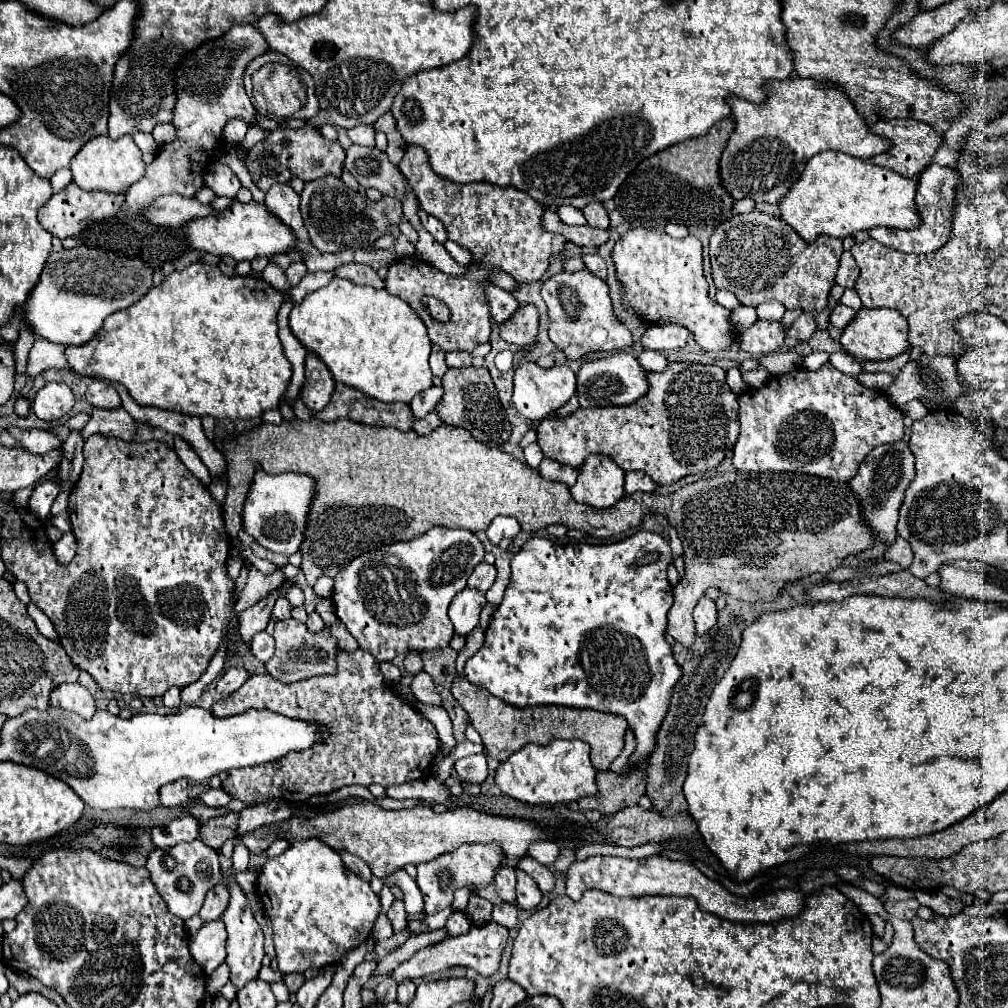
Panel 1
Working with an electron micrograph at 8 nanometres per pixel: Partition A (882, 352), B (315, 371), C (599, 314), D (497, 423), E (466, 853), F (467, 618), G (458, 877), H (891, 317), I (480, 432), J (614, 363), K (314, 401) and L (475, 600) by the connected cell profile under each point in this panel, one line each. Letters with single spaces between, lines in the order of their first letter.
A H
B K
C
D I
E G
F L
J

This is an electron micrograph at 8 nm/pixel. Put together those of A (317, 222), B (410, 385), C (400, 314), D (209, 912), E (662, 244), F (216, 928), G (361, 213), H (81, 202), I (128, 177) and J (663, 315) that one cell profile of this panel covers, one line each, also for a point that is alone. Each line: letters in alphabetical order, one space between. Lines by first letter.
A G
B C
D
E J
F
H
I

